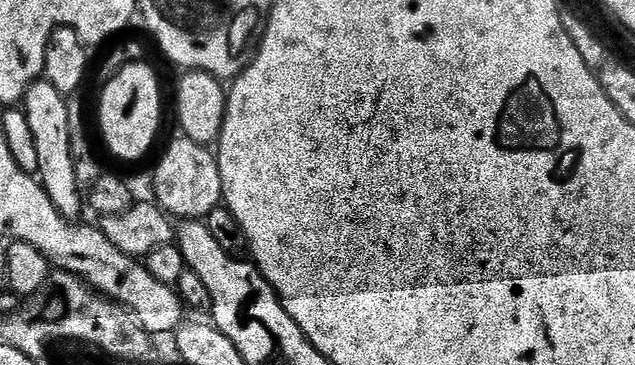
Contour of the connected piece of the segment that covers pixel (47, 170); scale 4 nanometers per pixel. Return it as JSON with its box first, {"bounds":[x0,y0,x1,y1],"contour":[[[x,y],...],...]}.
{"bounds":[22,79,86,219],"contour":[[[41,79],[33,83],[26,91],[22,108],[26,115],[26,123],[30,123],[30,132],[34,135],[34,143],[38,154],[38,180],[41,187],[50,195],[50,201],[62,216],[69,219],[79,218],[79,213],[86,209],[86,197],[80,194],[80,184],[82,178],[78,172],[77,154],[72,147],[72,136],[70,135],[70,115],[68,114],[68,97],[58,91],[46,79]]]}

